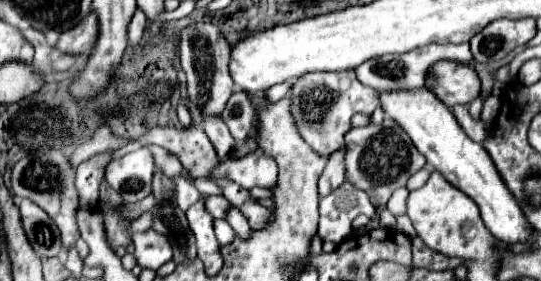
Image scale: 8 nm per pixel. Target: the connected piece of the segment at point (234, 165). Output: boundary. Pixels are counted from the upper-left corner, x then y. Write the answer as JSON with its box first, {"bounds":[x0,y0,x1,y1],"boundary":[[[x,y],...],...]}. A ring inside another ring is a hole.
{"bounds":[214,147,278,189],"boundary":[[[256,147],[240,161],[224,161],[220,167],[214,169],[214,175],[218,177],[230,177],[232,181],[240,183],[244,189],[252,187],[272,187],[276,183],[278,167],[274,159],[264,153],[262,147]]]}

